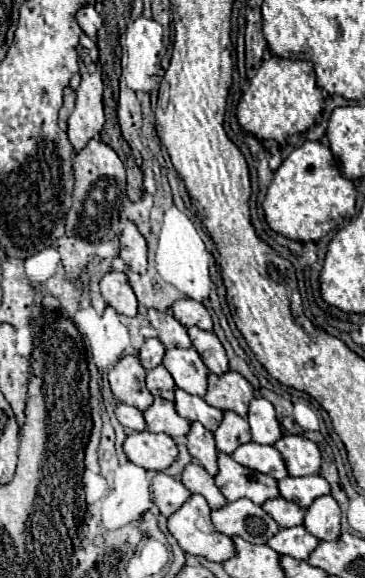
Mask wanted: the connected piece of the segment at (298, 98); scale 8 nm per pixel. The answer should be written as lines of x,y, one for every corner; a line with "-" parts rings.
271,57
269,61
263,61
257,75
249,81
249,89
237,105
237,121
243,133
283,145
289,135
305,133
315,123
321,113
321,105
323,93
315,85
315,71
309,61

